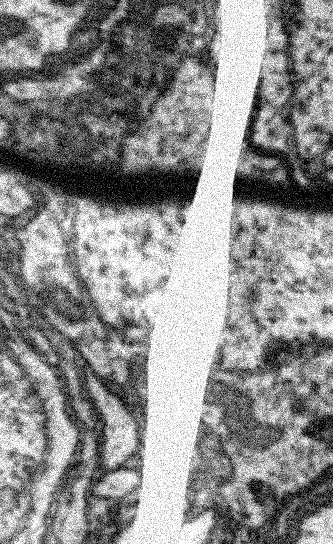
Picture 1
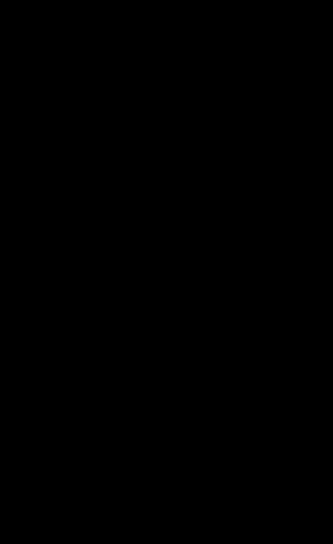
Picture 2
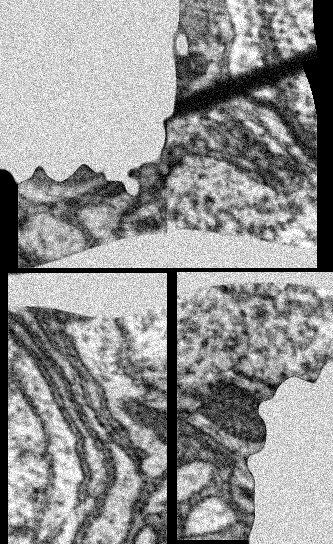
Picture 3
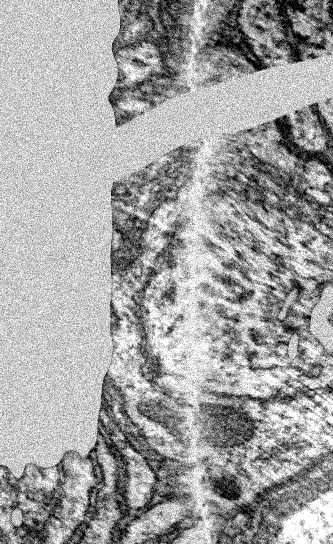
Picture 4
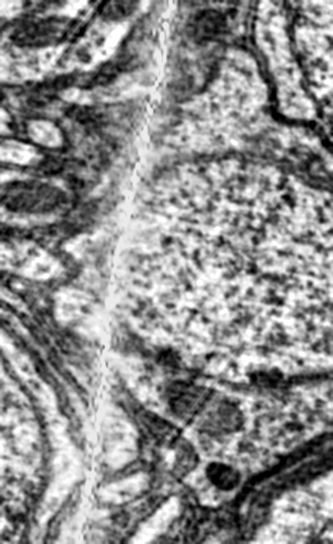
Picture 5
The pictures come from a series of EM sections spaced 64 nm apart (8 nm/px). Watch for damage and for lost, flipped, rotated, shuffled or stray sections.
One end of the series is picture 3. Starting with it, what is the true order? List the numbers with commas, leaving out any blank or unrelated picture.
3, 4, 5, 1

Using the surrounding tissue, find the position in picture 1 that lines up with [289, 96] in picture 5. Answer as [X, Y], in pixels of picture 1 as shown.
[269, 124]

